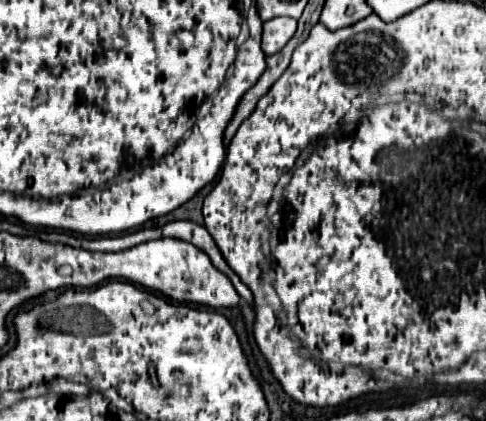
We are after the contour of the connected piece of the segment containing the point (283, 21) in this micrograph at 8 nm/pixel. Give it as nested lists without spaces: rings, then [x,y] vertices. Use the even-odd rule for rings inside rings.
[[[273,18],[263,24],[263,52],[267,56],[277,54],[295,34],[297,20],[293,18]]]

